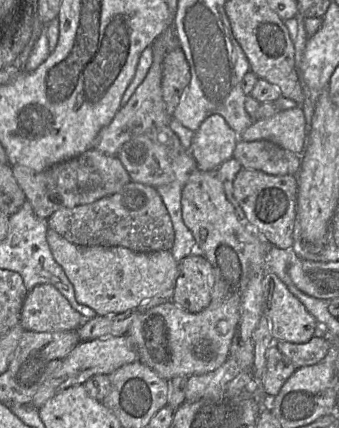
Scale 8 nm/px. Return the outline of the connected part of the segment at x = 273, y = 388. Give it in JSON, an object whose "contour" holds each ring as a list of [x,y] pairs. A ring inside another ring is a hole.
{"contour":[[[271,344],[265,353],[266,372],[264,377],[264,391],[276,396],[286,380],[296,370],[291,361],[284,356],[275,344]]]}

